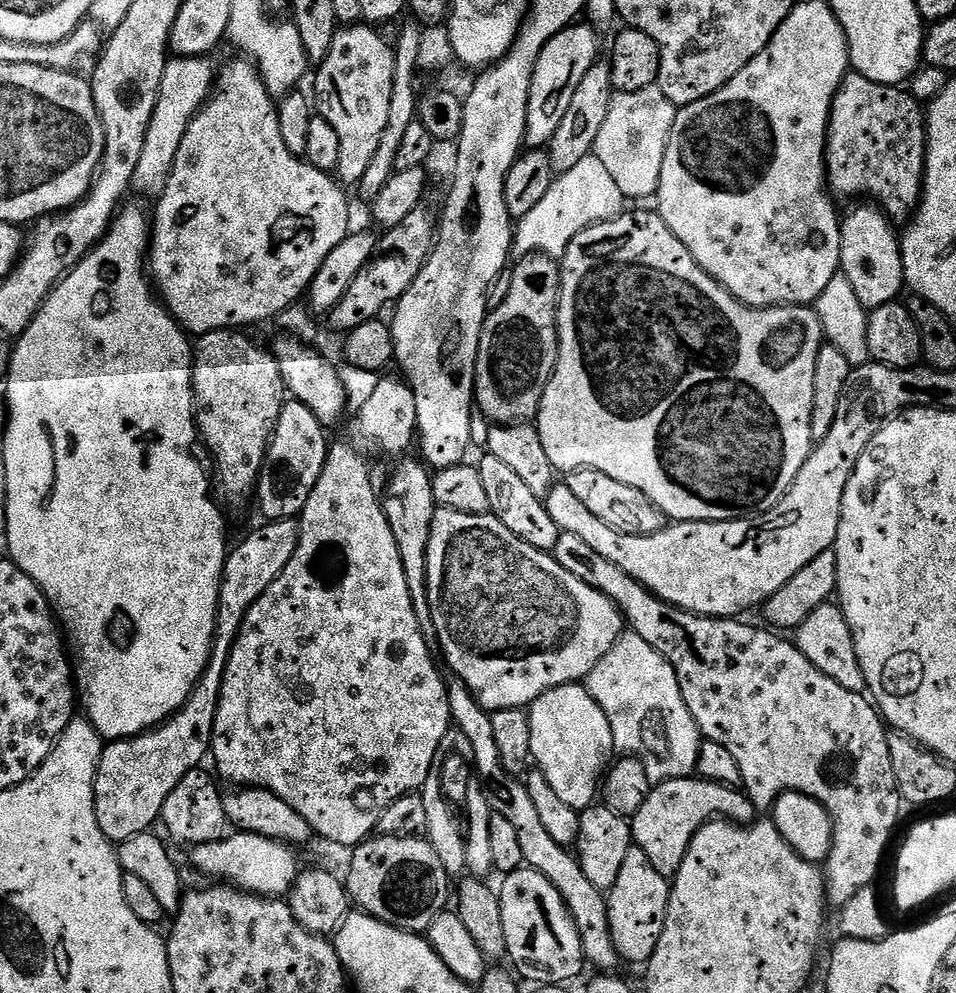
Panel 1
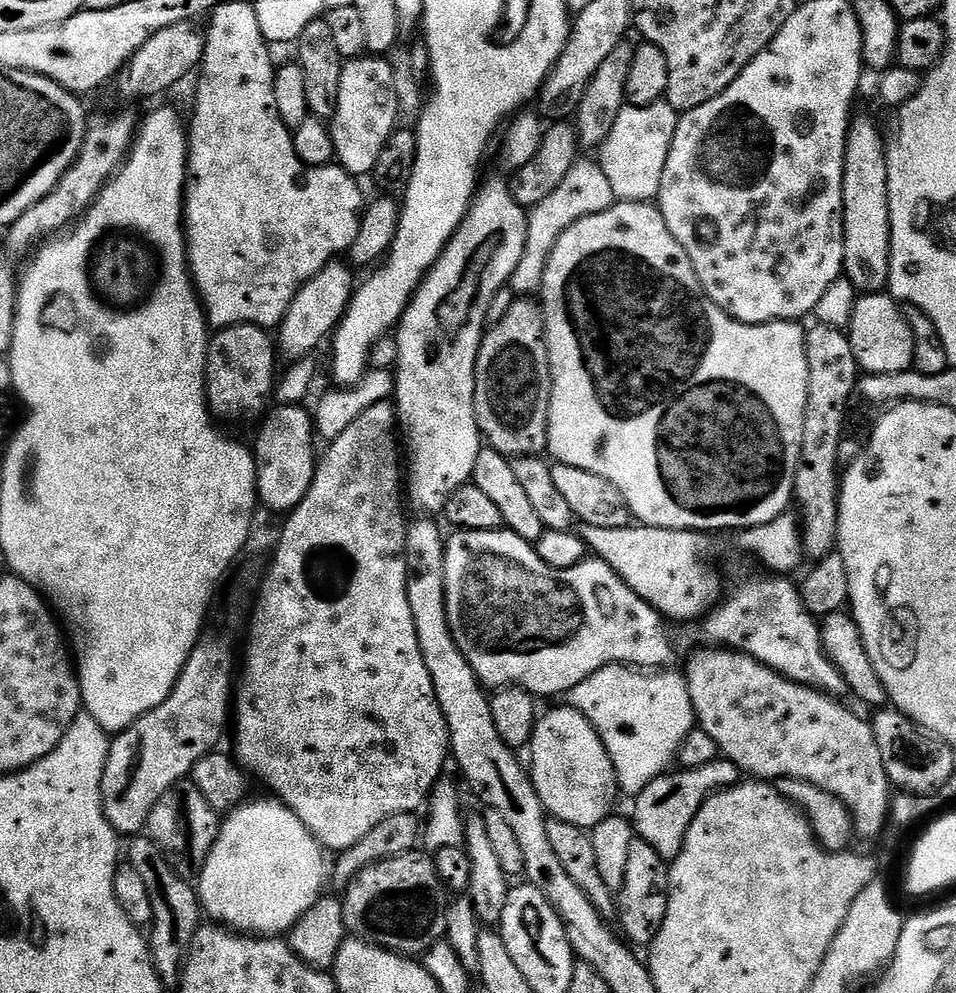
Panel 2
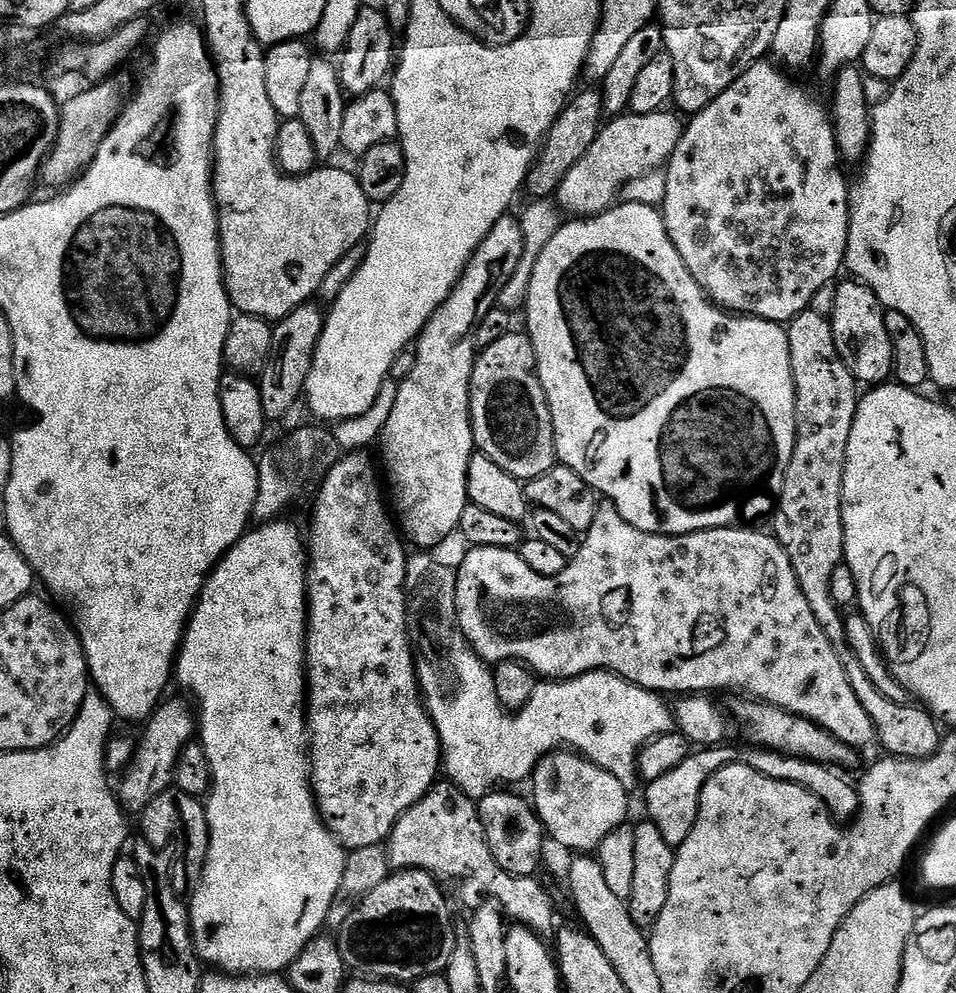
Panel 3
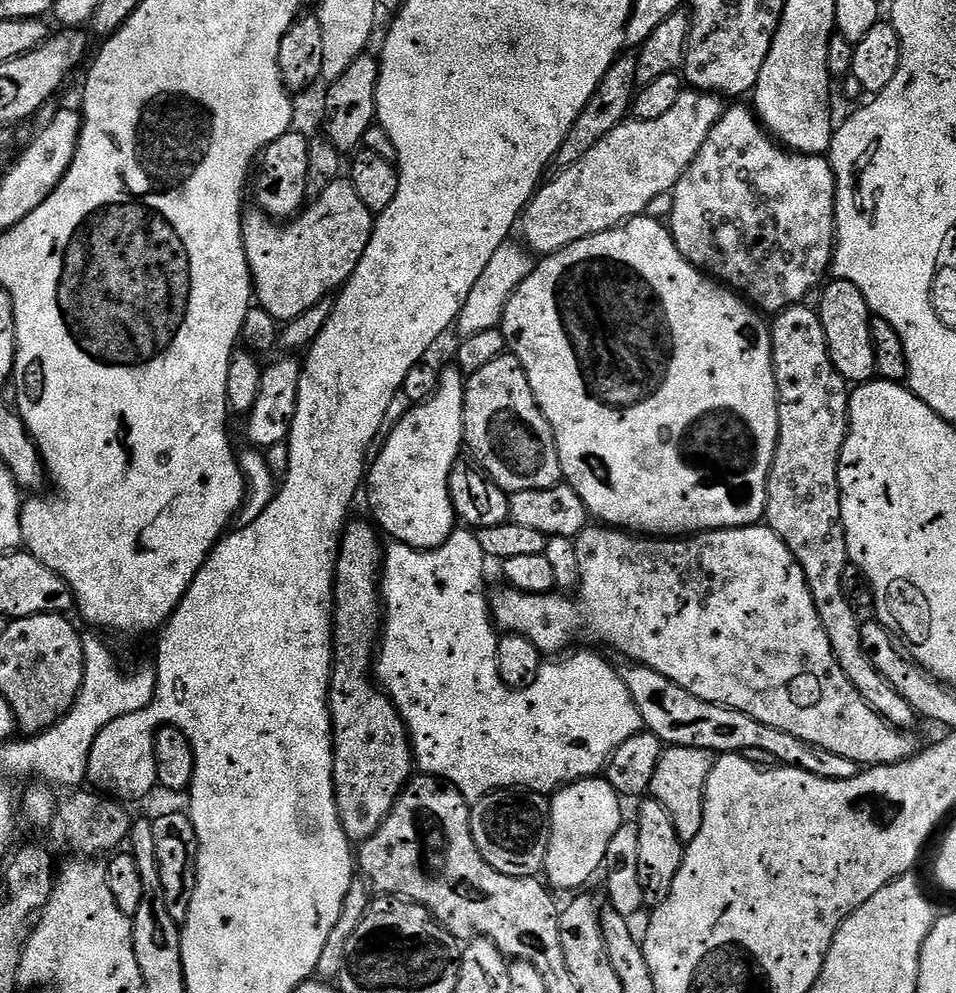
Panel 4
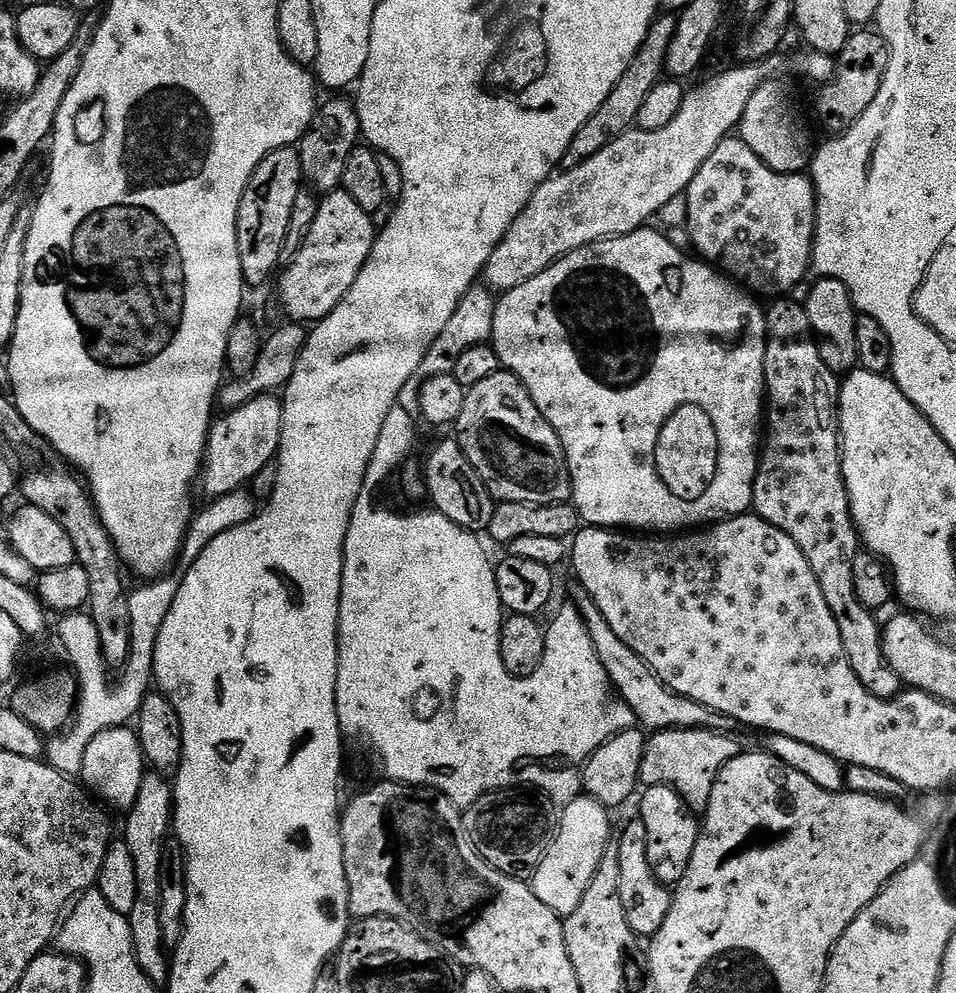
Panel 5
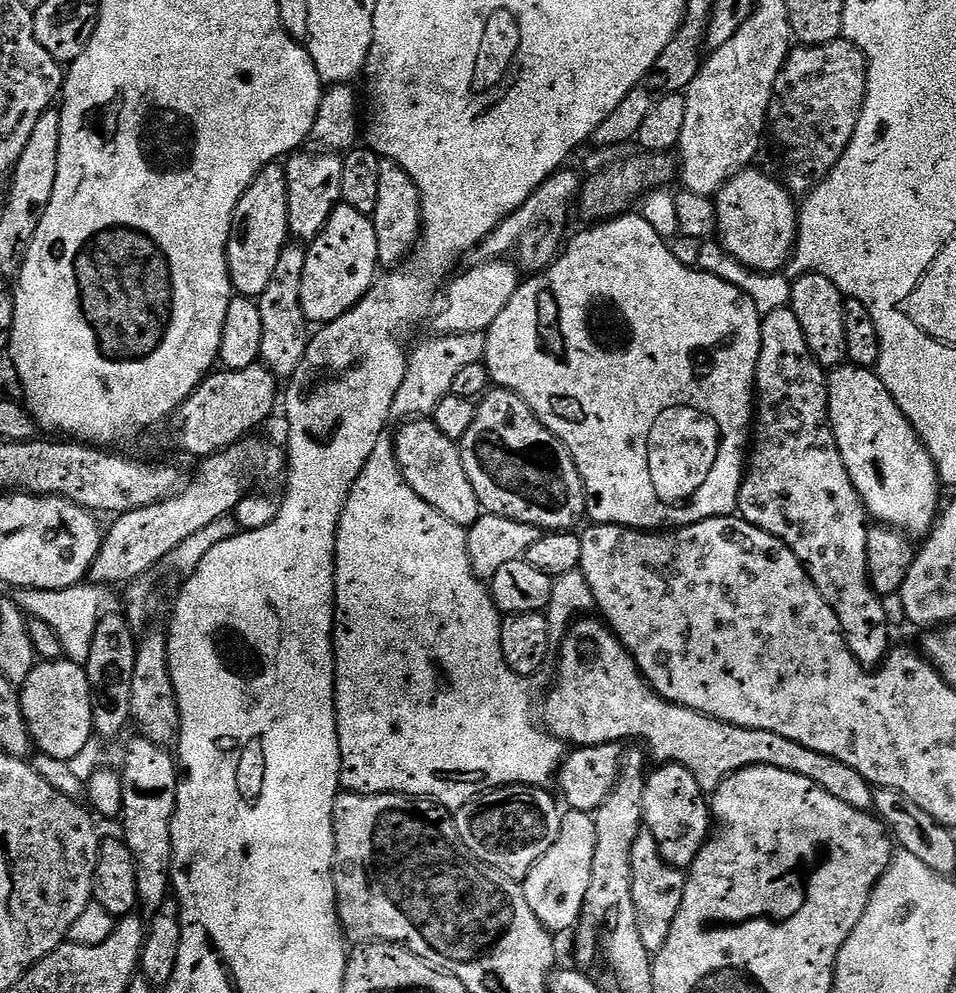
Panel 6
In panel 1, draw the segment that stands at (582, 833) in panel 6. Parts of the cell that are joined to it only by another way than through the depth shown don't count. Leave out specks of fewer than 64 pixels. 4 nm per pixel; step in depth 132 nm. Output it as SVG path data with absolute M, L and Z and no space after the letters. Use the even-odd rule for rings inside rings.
M583 683L563 684L554 690L546 690L530 706L528 712L530 722L530 750L535 767L550 782L554 794L566 802L566 806L577 810L593 807L597 803L602 781L614 760L616 747L614 734L610 730L610 722L606 722L606 714L602 714L602 706L588 693Z

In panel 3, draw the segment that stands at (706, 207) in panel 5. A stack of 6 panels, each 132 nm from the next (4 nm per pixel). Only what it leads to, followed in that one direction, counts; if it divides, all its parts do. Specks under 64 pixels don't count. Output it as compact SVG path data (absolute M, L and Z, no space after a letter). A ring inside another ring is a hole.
M761 62L750 66L728 87L710 106L695 113L681 131L680 141L674 154L666 165L666 198L662 205L664 225L668 237L674 242L686 270L698 282L698 286L717 308L723 308L729 314L739 314L744 318L769 320L781 326L787 325L798 314L809 311L811 299L822 286L837 279L840 268L845 267L848 254L848 209L850 207L850 184L844 181L844 172L840 169L842 157L836 146L836 135L832 129L832 118L827 107L822 108L806 91L796 86L775 63Z

